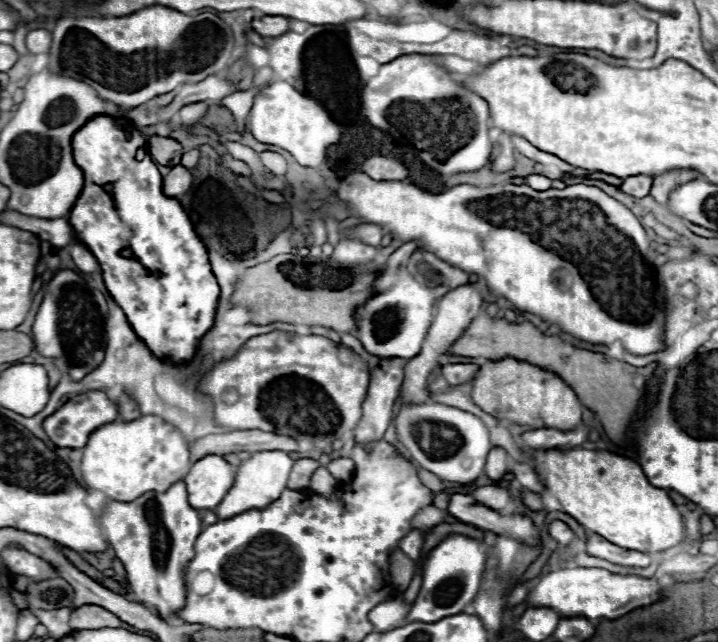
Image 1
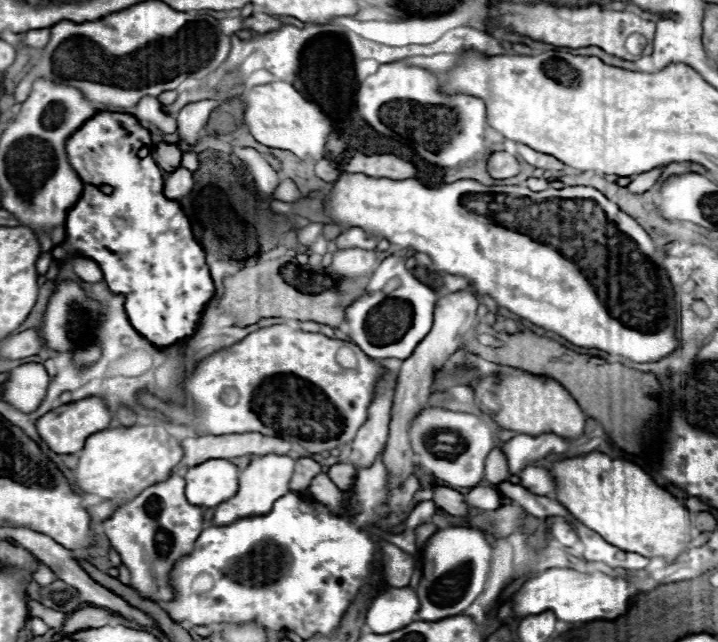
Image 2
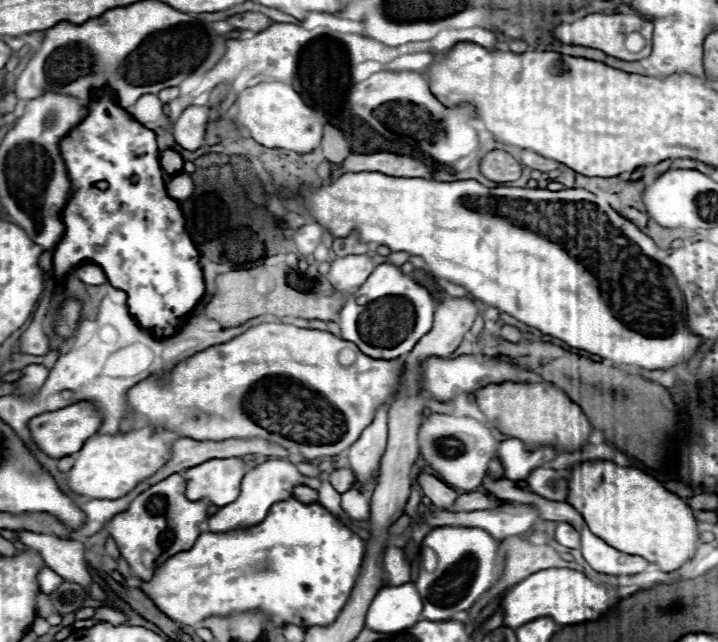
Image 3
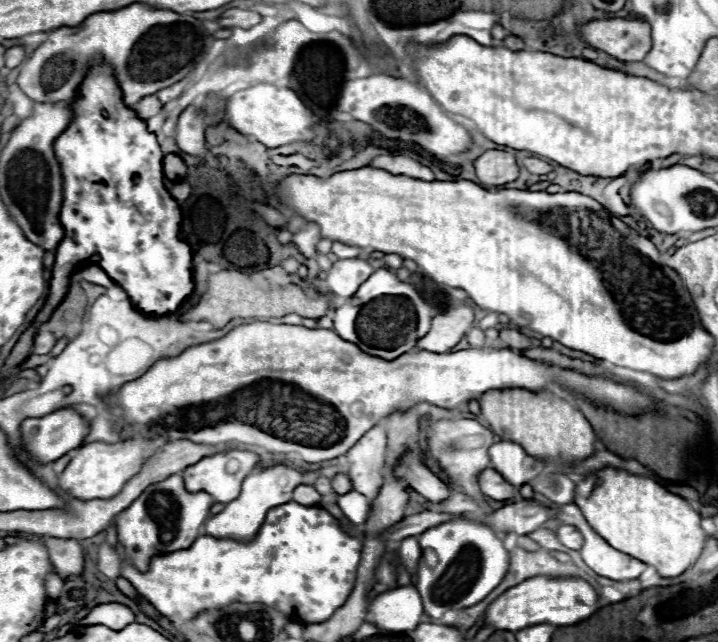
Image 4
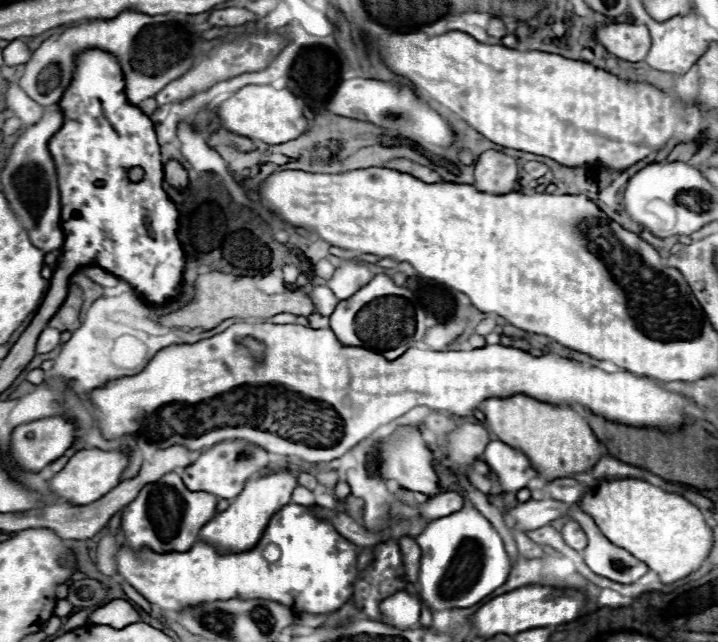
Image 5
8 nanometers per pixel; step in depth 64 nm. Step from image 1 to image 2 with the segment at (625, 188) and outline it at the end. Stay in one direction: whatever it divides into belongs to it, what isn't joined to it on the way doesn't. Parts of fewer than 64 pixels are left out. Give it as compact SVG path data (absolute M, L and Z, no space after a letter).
M654 168L654 170L650 170L650 172L638 174L638 176L632 178L632 182L630 182L626 188L628 188L630 192L634 192L634 194L644 194L644 192L648 192L648 190L656 184L656 180L658 180L660 174L662 174L662 168Z

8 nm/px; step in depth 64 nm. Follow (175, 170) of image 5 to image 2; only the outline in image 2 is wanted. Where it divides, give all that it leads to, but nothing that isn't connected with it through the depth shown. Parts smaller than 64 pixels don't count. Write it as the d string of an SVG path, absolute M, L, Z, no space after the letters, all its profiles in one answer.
M158 142L154 146L154 152L152 152L156 164L160 168L164 168L166 172L172 172L180 166L180 158L182 158L182 150L176 146L176 144L168 144L168 142Z

